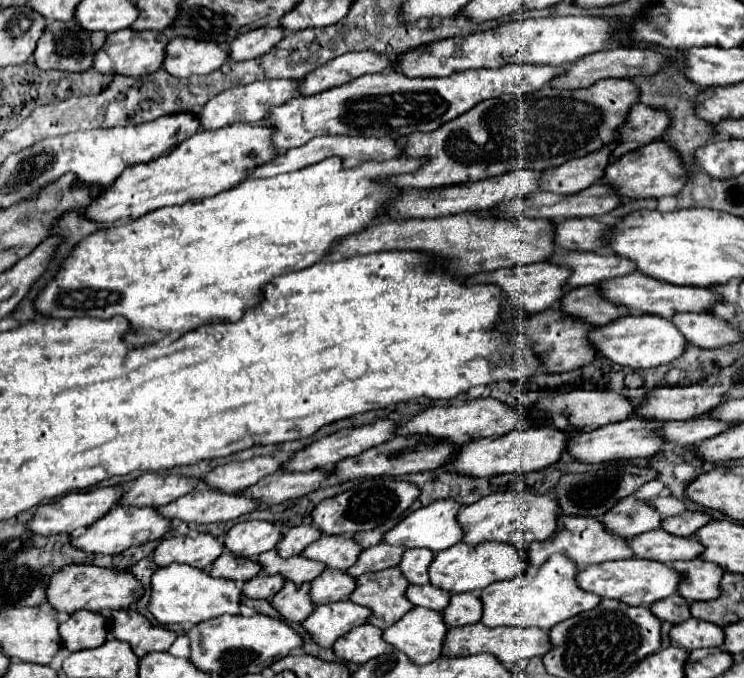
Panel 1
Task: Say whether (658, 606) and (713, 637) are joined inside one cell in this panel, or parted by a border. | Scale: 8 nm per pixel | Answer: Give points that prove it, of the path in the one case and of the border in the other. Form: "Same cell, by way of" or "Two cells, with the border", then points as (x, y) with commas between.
Two cells, with the border (672, 625), (683, 623), (683, 621), (687, 621), (687, 619), (690, 619), (692, 616)

